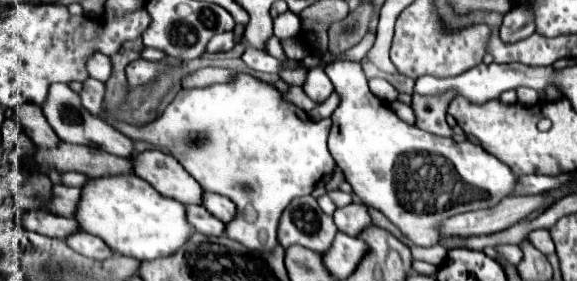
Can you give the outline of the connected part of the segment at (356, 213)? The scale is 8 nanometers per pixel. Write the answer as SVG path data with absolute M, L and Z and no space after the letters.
M350 203L350 205L334 211L334 223L342 233L346 233L350 237L356 237L358 233L362 233L372 223L372 219L368 215L366 205Z

